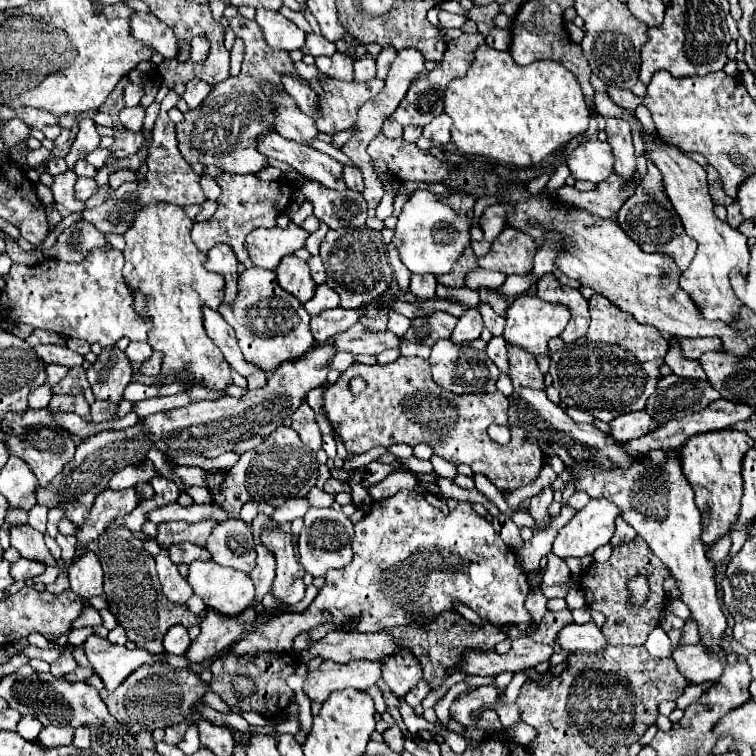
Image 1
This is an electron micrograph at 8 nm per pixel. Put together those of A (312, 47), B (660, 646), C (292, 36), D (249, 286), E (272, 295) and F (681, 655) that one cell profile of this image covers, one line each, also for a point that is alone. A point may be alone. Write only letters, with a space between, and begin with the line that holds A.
A
B
C
D E
F

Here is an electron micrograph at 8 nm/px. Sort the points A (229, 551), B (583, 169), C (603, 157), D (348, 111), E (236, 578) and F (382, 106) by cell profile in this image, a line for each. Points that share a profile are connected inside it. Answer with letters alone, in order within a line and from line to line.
A
B C
D
E
F

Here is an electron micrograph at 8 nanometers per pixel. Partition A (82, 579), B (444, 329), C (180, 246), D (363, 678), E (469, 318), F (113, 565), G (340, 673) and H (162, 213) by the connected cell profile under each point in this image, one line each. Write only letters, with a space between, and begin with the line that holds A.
A
B
C H
D G
E
F

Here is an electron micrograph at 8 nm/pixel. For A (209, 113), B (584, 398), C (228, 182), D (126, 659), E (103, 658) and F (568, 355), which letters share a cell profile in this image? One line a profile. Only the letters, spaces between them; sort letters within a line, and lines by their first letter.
A
B F
C
D E

